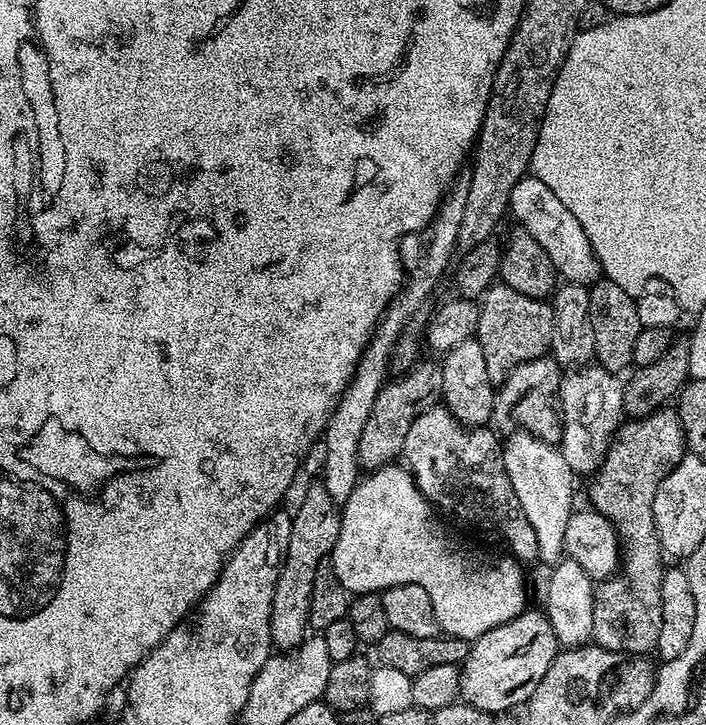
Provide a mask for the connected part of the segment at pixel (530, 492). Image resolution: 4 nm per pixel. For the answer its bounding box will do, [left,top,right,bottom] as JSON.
[503,430,574,566]

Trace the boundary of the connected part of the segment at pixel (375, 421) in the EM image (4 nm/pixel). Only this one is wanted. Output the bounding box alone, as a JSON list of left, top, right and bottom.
[358,363,444,470]

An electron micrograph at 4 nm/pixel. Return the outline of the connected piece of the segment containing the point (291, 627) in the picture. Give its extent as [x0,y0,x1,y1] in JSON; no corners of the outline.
[270,482,341,649]

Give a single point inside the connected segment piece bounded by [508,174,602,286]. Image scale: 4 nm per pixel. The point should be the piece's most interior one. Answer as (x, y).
(536, 208)

